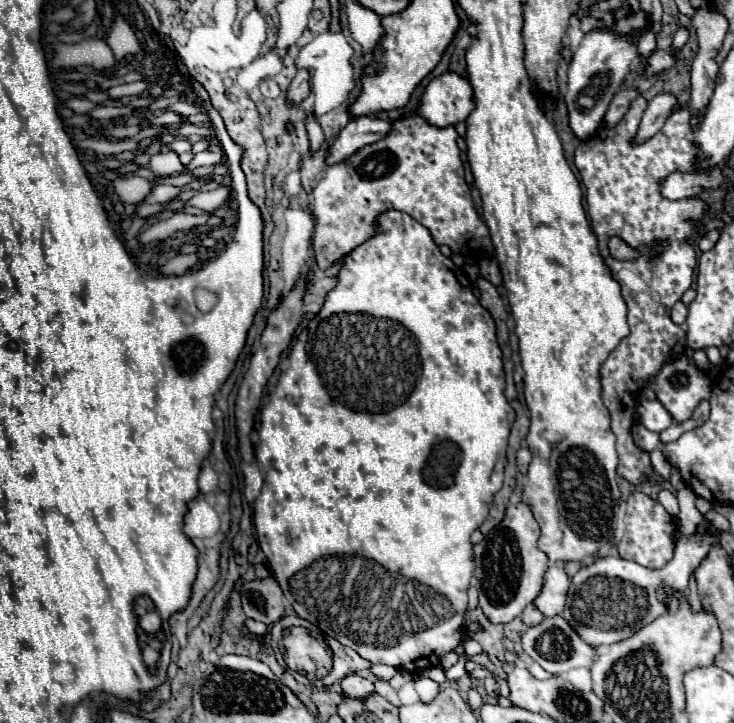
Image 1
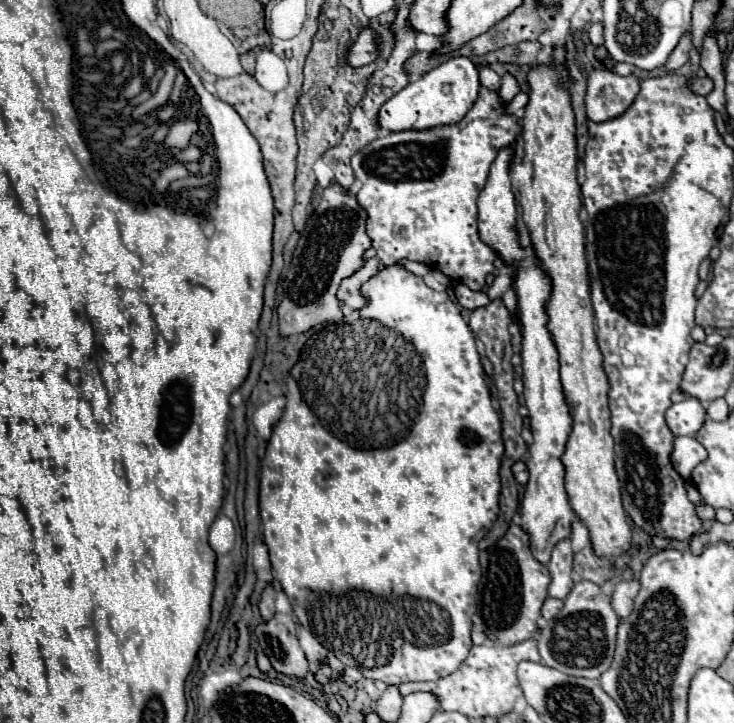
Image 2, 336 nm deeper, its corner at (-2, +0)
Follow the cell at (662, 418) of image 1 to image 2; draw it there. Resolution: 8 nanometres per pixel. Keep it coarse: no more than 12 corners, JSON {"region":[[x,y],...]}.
{"region":[[698,398],[672,404],[666,422],[676,436],[696,436],[706,420]]}

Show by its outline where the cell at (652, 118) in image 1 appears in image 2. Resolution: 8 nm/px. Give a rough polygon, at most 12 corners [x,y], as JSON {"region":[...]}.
{"region":[[708,76],[692,78],[692,92],[708,96],[714,88],[714,82]]}

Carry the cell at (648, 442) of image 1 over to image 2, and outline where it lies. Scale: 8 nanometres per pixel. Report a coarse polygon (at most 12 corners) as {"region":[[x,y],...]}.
{"region":[[692,436],[674,440],[674,470],[688,480],[708,458],[706,448]]}

